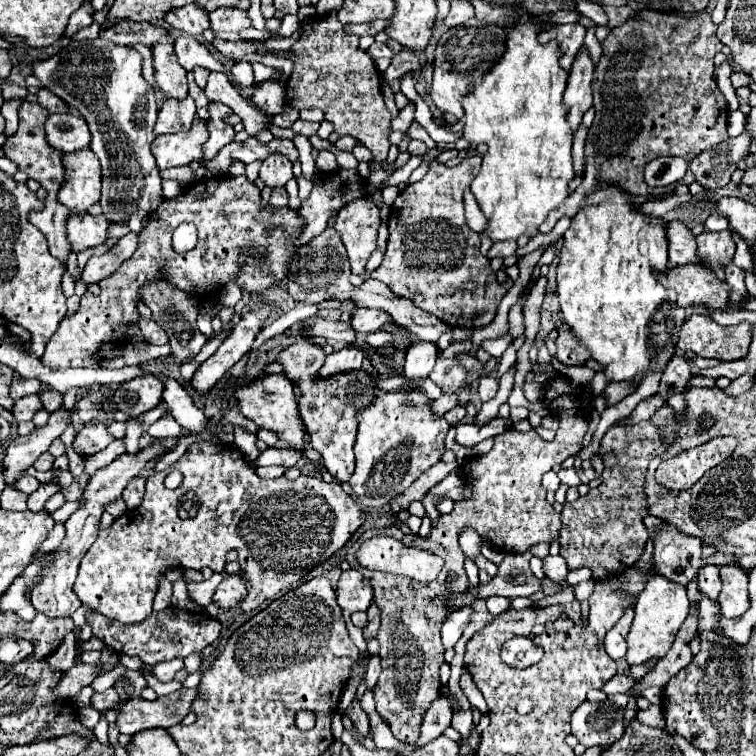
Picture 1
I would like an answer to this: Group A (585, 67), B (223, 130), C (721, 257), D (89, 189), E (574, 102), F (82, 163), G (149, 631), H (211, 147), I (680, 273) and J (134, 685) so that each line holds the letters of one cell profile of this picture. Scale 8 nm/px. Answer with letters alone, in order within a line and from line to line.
A E
B H
C
D F
G
I
J

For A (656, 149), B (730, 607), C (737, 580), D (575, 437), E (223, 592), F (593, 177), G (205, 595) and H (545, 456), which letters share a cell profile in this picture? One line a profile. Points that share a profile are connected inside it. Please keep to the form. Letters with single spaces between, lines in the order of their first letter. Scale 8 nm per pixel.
A F
B C
D H
E
G

